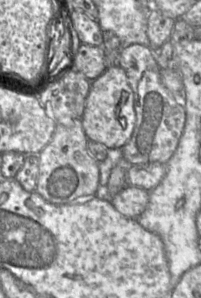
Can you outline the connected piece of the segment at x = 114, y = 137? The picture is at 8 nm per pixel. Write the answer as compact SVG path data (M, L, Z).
M110 64L99 77L90 82L81 120L88 140L103 144L113 155L130 139L136 120L133 92L124 69L119 65Z

